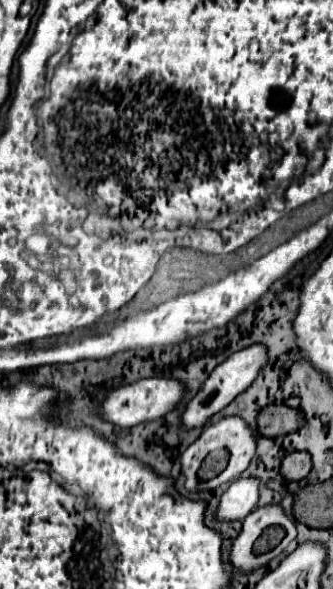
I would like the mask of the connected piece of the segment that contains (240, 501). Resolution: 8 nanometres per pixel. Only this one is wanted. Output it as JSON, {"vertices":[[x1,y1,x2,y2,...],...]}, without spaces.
{"vertices":[[237,478,223,494,217,518,219,520,243,520,259,502,259,478]]}

